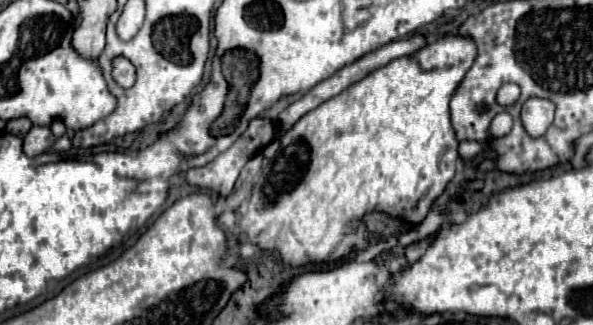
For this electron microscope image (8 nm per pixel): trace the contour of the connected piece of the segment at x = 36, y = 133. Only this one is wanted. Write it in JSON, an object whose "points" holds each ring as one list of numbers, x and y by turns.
{"points":[[32,126,30,132,24,136,24,154,26,156,38,156,44,150,48,150,54,142,54,136,48,126]]}

